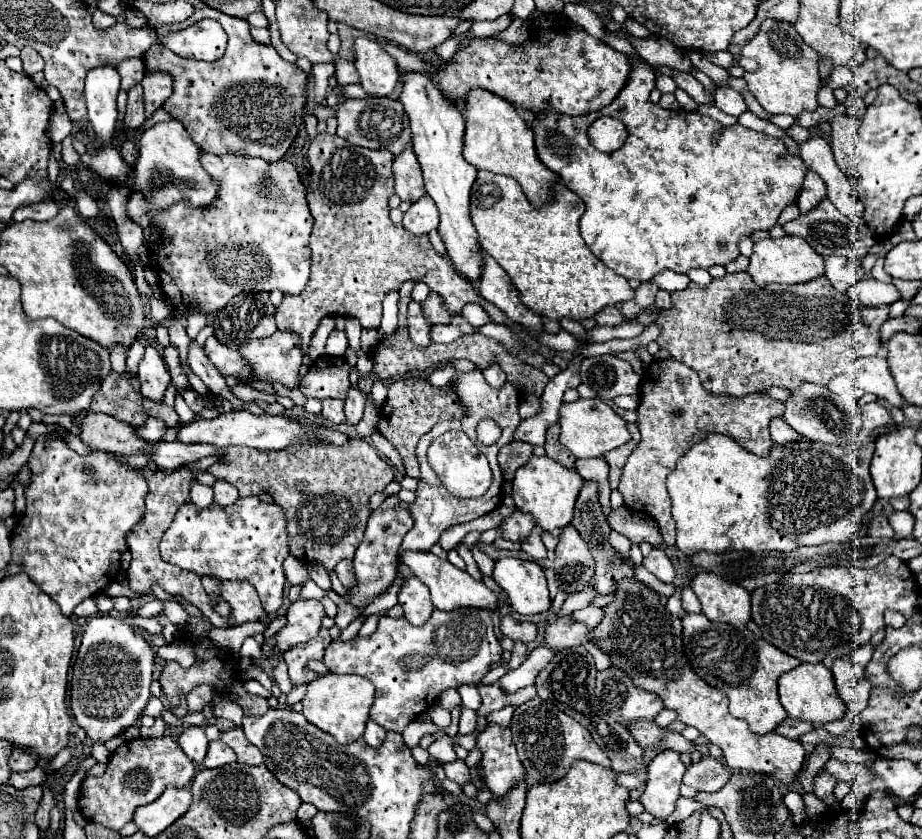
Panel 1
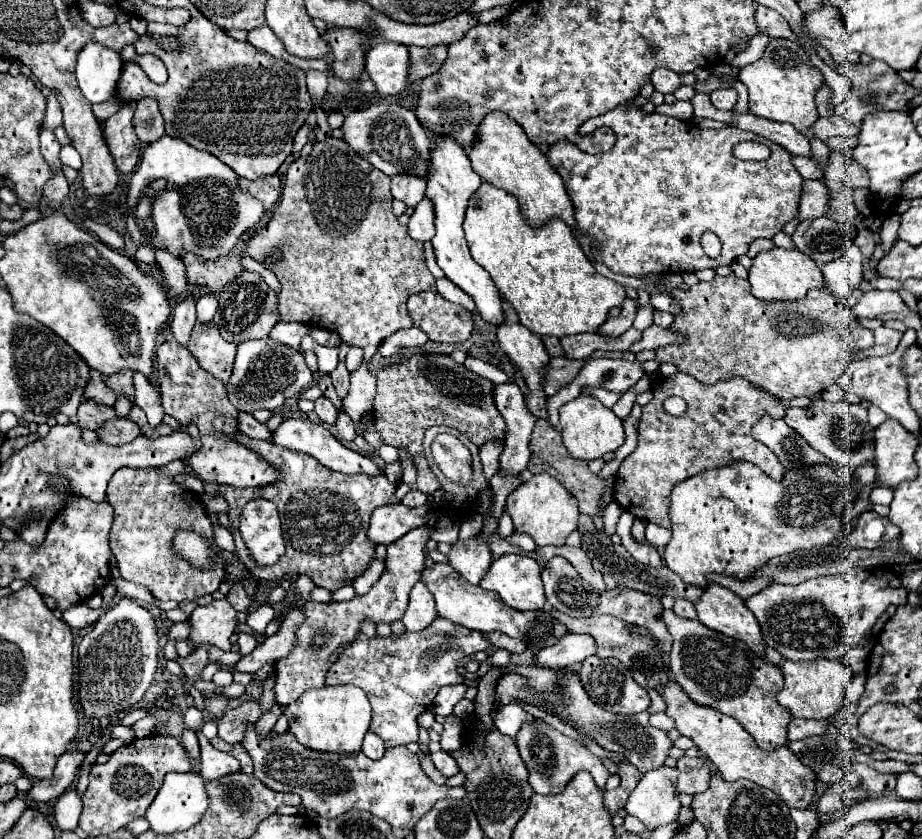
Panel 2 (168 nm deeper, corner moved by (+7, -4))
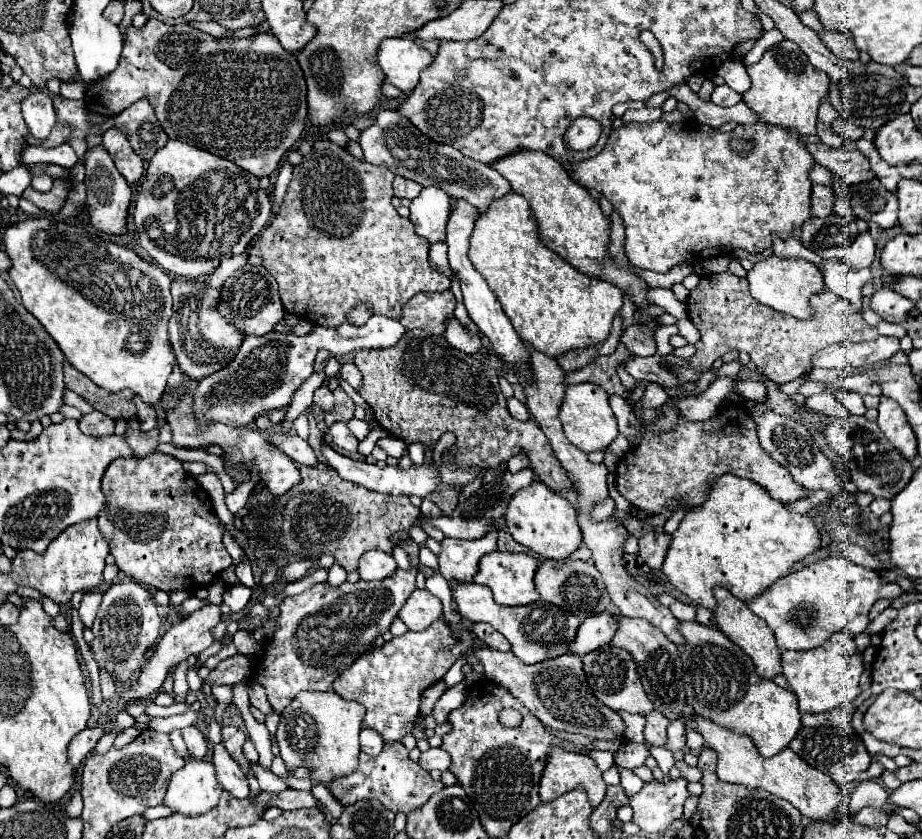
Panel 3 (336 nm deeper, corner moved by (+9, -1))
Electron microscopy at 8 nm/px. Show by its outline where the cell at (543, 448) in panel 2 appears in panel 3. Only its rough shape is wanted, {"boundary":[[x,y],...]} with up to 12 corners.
{"boundary":[[411,329],[357,351],[377,423],[463,469],[525,451],[571,487],[533,419],[507,411],[495,369]]}

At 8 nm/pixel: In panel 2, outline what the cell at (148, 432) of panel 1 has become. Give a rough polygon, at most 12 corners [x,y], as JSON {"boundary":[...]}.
{"boundary":[[129,418],[107,420],[95,430],[105,444],[129,444],[141,428]]}

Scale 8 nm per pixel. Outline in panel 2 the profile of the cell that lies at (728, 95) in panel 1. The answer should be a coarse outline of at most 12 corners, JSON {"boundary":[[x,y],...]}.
{"boundary":[[733,88],[715,90],[711,104],[719,110],[733,110],[737,92]]}

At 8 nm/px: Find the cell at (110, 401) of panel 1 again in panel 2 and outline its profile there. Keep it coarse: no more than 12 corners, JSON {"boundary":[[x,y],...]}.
{"boundary":[[83,400],[77,412],[77,424],[97,430],[111,418],[115,408]]}

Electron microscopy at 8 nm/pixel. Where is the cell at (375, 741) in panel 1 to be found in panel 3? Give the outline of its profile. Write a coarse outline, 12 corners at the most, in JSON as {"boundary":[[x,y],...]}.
{"boundary":[[361,729],[361,751],[377,755],[383,739],[371,729]]}

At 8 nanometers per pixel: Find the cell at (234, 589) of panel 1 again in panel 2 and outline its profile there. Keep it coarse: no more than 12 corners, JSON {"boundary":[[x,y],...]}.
{"boundary":[[227,598],[197,606],[189,622],[195,646],[227,650],[237,610]]}

